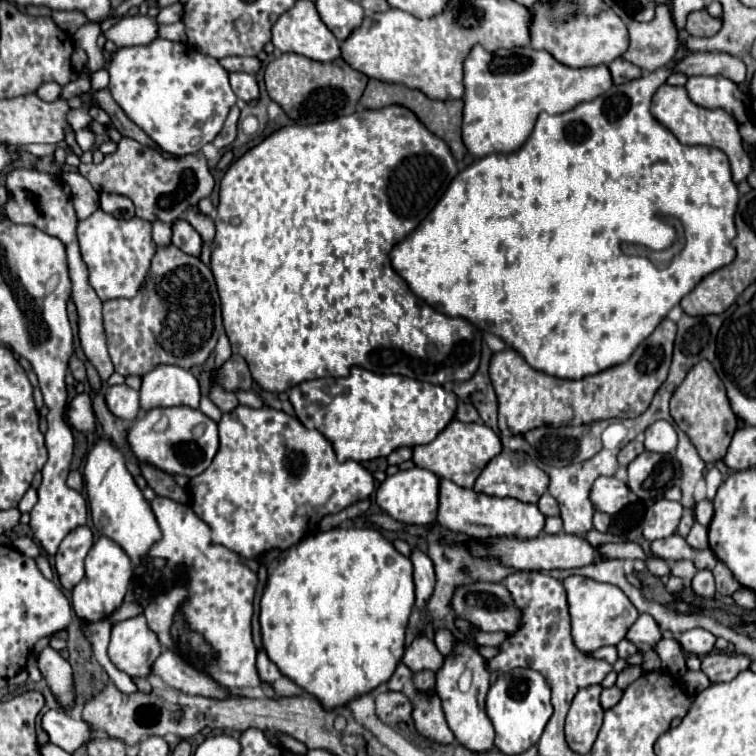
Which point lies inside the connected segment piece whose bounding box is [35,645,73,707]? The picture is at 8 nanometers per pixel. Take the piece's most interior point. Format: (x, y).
(53, 667)

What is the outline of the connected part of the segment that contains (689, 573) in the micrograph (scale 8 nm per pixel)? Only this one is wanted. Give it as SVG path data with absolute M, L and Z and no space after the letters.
M673 561L671 563L671 575L681 577L681 579L693 579L697 567L693 565L693 561Z

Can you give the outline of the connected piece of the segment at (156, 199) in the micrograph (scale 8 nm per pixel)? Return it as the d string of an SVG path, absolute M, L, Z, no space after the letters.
M123 137L115 153L105 155L99 165L79 165L79 173L95 187L95 191L119 193L133 201L137 217L163 223L173 223L183 217L191 205L209 197L213 191L213 175L209 173L203 153L185 155L179 159L163 159L155 149L143 147L133 139Z

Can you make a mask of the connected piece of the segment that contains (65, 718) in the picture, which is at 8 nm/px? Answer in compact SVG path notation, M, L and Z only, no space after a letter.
M47 711L43 715L43 729L49 733L51 743L75 753L81 745L93 739L93 727L83 719L73 719L61 711Z

